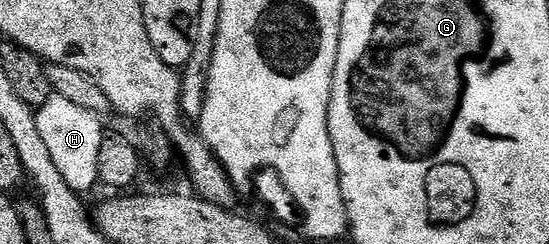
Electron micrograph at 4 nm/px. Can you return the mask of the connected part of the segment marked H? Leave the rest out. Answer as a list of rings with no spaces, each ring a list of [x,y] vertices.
[[[52,94],[42,108],[37,109],[40,134],[44,138],[48,150],[52,153],[52,162],[56,162],[56,170],[64,174],[64,180],[72,190],[86,194],[93,184],[99,183],[98,163],[100,162],[100,146],[104,129],[95,113],[76,106],[76,102],[68,102],[68,98]]]

